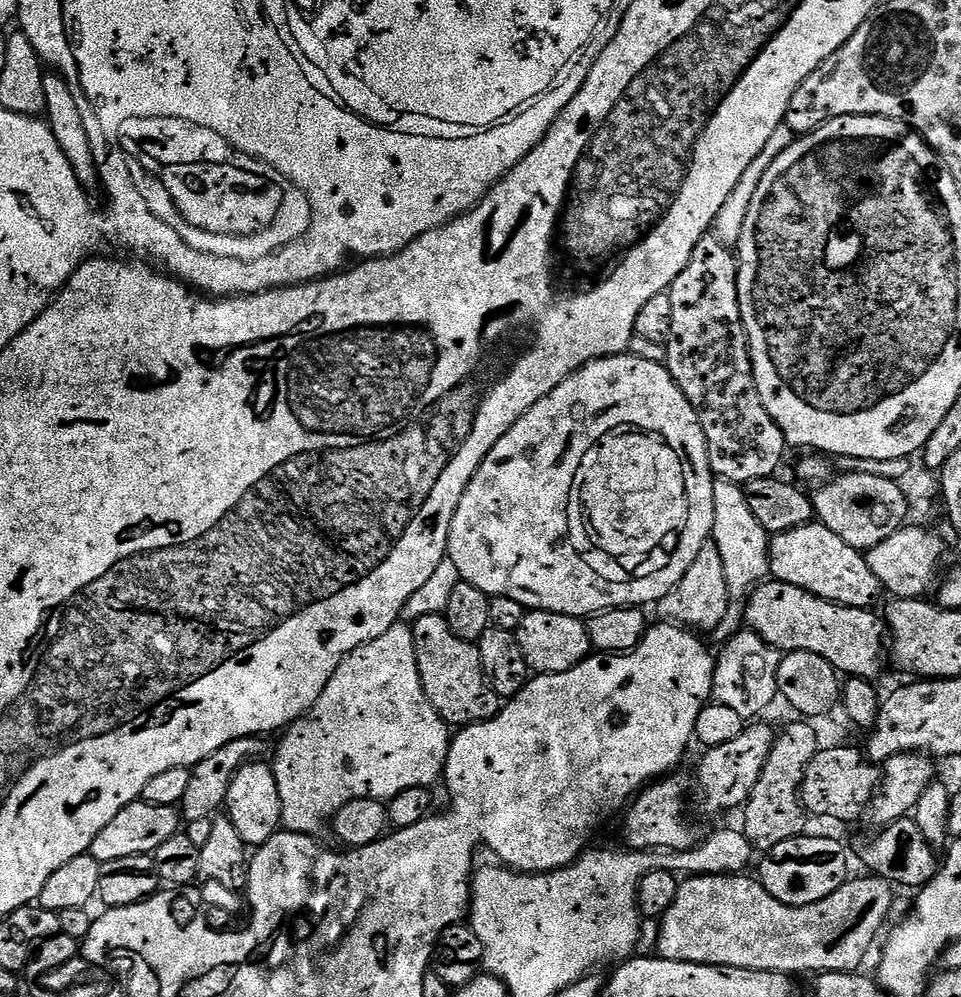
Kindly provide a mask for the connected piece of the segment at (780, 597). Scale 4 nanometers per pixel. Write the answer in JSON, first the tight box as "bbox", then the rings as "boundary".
{"bbox":[743,578,886,681],"boundary":[[[771,578],[756,584],[747,600],[748,604],[743,605],[747,631],[755,632],[781,654],[818,654],[818,658],[826,658],[826,662],[830,662],[830,666],[845,677],[870,681],[877,679],[880,655],[886,652],[886,628],[881,617],[877,613],[875,616],[875,611],[847,608],[818,598],[798,586]]]}

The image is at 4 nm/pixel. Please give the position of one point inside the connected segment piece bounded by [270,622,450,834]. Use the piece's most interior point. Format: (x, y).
(371, 733)

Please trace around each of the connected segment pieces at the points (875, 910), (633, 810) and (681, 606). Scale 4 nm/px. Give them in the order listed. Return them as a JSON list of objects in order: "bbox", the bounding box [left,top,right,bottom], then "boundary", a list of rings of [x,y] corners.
[{"bbox":[655,874,893,976],"boundary":[[[733,874],[683,879],[677,885],[675,898],[660,918],[655,947],[657,955],[670,961],[738,966],[740,969],[762,969],[791,976],[796,972],[855,971],[868,946],[877,939],[877,933],[892,908],[893,885],[871,874],[866,878],[855,877],[826,898],[804,907],[790,907],[778,902],[757,879],[747,876]]]},{"bbox":[622,778,698,852],"boundary":[[[660,778],[641,788],[628,804],[622,819],[629,849],[638,852],[685,852],[698,842],[695,830],[684,821],[684,792],[678,781],[670,779],[672,778]]]},{"bbox":[654,538,730,632],"boundary":[[[710,538],[702,544],[689,570],[670,591],[654,606],[659,619],[675,623],[681,627],[698,632],[711,632],[716,629],[720,620],[726,615],[730,605],[730,593],[724,580],[722,560],[717,544]]]}]

